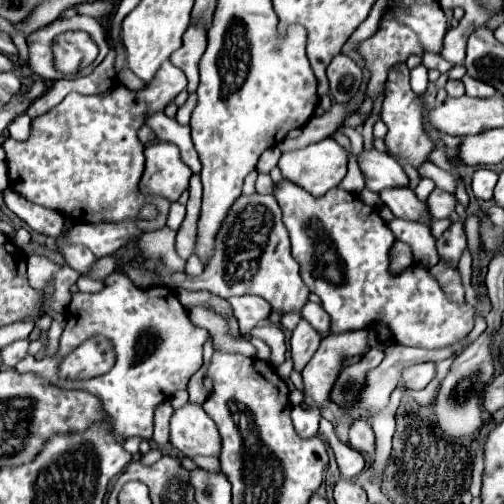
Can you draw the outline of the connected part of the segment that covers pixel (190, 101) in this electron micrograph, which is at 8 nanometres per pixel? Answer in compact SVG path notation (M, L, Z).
M189 94L189 98L187 98L187 102L177 110L177 116L175 116L175 120L179 122L179 124L189 124L189 118L191 118L191 112L193 112L193 108L195 108L195 94Z

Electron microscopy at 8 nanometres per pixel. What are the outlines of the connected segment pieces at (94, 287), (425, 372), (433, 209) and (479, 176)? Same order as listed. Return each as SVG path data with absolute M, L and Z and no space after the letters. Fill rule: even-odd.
M81 276L81 278L77 280L77 288L79 288L81 292L99 292L99 290L103 288L103 282L101 282L101 280L91 280L91 278Z
M433 362L413 364L401 372L401 382L409 390L423 390L433 380L433 376L435 376L435 364Z
M435 188L427 198L427 206L429 206L429 212L435 220L437 218L449 218L455 212L457 198L455 198L455 194L449 194L445 190Z
M479 168L473 174L473 184L471 190L475 194L475 198L479 200L491 200L493 198L493 188L497 184L497 172L487 170L487 168Z

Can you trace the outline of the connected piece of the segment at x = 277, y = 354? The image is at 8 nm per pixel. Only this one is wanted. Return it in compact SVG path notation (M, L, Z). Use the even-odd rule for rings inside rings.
M255 326L253 336L265 340L265 344L271 348L271 364L273 366L281 366L285 362L285 336L281 332L281 328L277 326Z

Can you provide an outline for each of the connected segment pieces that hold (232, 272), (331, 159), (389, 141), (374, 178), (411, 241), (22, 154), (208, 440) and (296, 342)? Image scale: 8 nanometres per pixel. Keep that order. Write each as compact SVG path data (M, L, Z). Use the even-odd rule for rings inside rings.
M255 192L251 196L241 194L235 200L235 204L227 212L227 216L215 236L215 250L213 250L213 256L205 264L205 272L199 278L181 278L181 282L177 282L177 276L175 276L173 286L187 288L187 290L205 288L211 294L217 294L223 298L231 298L231 296L239 296L239 294L257 294L257 296L265 298L273 306L273 310L281 310L281 312L301 310L309 296L309 290L299 276L299 264L291 256L289 236L281 222L281 210L271 194L259 194L259 192Z
M325 138L321 142L315 142L307 148L303 148L303 150L283 154L279 160L279 168L287 180L299 184L301 188L305 188L313 196L323 196L331 188L339 186L339 182L345 178L347 162L349 162L347 150L343 146L339 146L333 138Z
M403 62L395 64L389 70L389 76L385 82L385 100L383 100L383 108L381 108L381 120L389 128L389 132L385 136L385 144L387 144L387 150L391 156L399 156L399 160L405 160L415 168L419 168L423 162L427 162L427 154L433 150L433 142L429 140L429 136L423 130L421 100L409 88L409 68Z
M363 150L359 156L361 172L365 174L365 186L373 192L381 192L385 188L407 188L409 176L401 168L397 160L389 154L373 150Z
M391 220L387 224L393 232L393 236L405 244L411 246L415 252L415 264L423 268L431 268L439 262L439 256L435 252L435 238L429 232L429 226L423 222L405 222L405 220Z
M165 60L141 92L133 92L123 84L95 96L71 92L61 104L33 120L27 142L13 138L3 142L9 162L9 188L17 188L33 204L67 214L73 222L135 218L143 232L163 228L169 200L143 196L137 188L145 164L145 146L139 142L137 130L147 114L163 110L185 88L185 72L173 66L171 60ZM147 204L157 208L159 216L155 220L137 218Z
M193 402L173 412L169 442L185 456L217 456L221 448L215 422Z
M301 318L301 322L295 326L293 336L291 336L291 356L295 360L295 368L303 370L305 364L313 358L315 350L319 348L321 336L317 334L317 330Z

